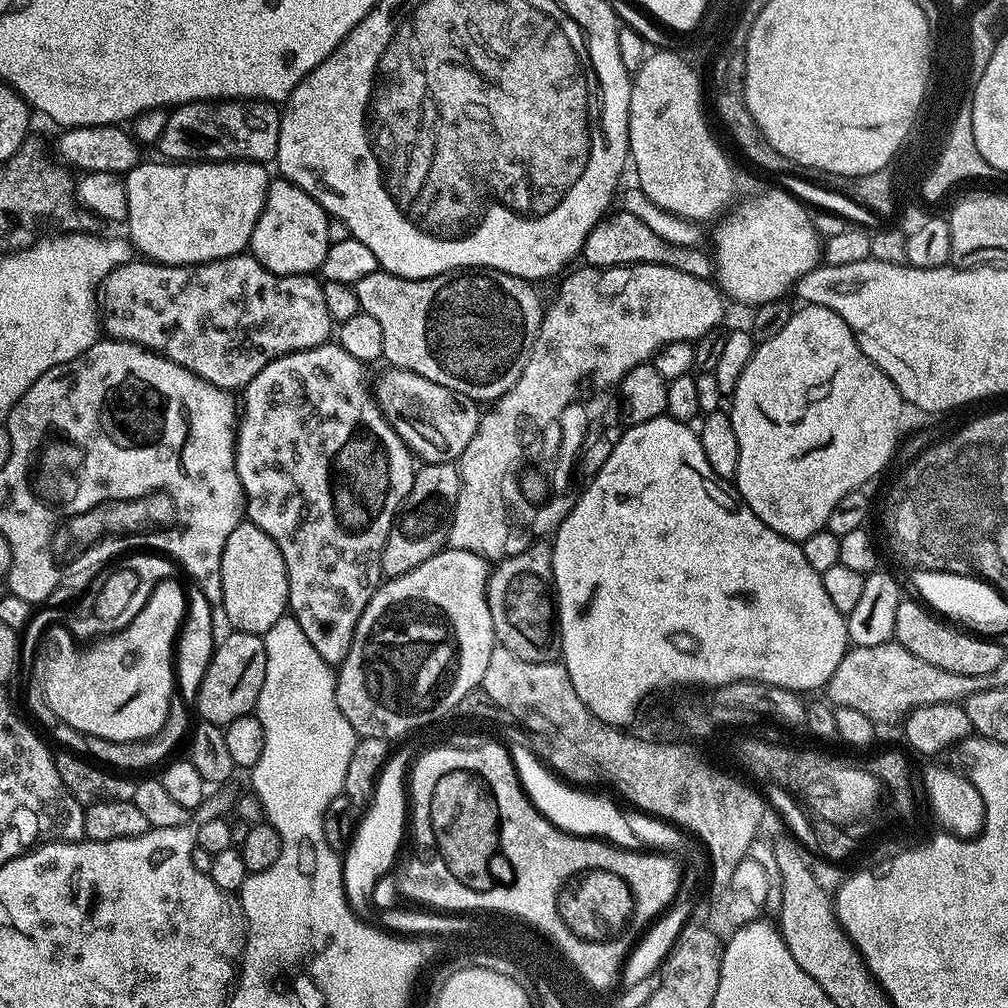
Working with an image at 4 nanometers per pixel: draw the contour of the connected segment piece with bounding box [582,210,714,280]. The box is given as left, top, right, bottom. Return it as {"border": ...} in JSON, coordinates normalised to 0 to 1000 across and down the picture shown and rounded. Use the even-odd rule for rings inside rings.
{"border":[[[618,208],[611,209],[600,213],[598,218],[593,219],[589,228],[581,236],[577,251],[580,263],[597,267],[616,266],[622,262],[652,262],[653,264],[665,264],[669,268],[677,268],[677,272],[688,272],[688,276],[707,277],[707,255],[703,251],[701,254],[694,244],[661,240],[661,236],[649,232],[649,228],[645,228],[645,224],[637,220],[637,216],[629,216],[629,212]]]}

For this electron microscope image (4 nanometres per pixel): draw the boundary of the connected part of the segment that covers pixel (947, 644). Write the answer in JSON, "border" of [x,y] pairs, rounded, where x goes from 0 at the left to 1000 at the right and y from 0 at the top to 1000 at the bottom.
{"border":[[[897,593],[891,601],[891,614],[887,617],[887,635],[903,645],[903,649],[915,653],[915,657],[923,657],[923,661],[931,661],[931,665],[942,665],[942,669],[982,669],[994,658],[998,643],[987,639],[987,634],[975,635],[975,630],[963,631],[962,628],[951,627],[948,623],[952,624],[926,609],[912,594]]]}

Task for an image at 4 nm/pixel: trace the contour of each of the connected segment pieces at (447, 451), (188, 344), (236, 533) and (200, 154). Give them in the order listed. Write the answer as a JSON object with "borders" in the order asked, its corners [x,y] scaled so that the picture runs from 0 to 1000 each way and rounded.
{"borders":[[[[386,364],[384,368],[378,371],[373,385],[371,381],[371,396],[377,402],[378,411],[385,416],[385,422],[396,431],[410,453],[416,454],[420,459],[443,460],[451,457],[466,435],[470,435],[474,416],[473,398],[450,387],[442,387],[442,383],[435,383],[435,379],[427,379],[427,375],[419,375],[410,369],[390,364]]],[[[249,252],[225,254],[219,258],[209,258],[203,262],[157,262],[146,256],[132,256],[119,266],[114,266],[103,277],[101,283],[101,325],[110,336],[128,337],[130,341],[140,341],[142,345],[149,345],[159,350],[166,357],[172,357],[177,363],[196,371],[204,379],[208,379],[217,385],[227,387],[240,387],[257,369],[268,359],[272,359],[278,353],[286,349],[295,349],[311,345],[316,341],[326,340],[331,329],[331,318],[327,315],[327,308],[323,304],[323,292],[320,281],[313,273],[305,274],[277,274],[268,268],[264,268],[254,259]]],[[[240,518],[234,523],[220,546],[220,606],[230,618],[231,624],[261,631],[286,607],[286,570],[284,558],[280,558],[280,546],[264,530],[248,518]]],[[[194,99],[190,103],[180,103],[167,111],[165,129],[157,140],[157,148],[167,161],[197,161],[199,159],[253,159],[265,164],[273,160],[278,132],[279,108],[265,99]]]]}

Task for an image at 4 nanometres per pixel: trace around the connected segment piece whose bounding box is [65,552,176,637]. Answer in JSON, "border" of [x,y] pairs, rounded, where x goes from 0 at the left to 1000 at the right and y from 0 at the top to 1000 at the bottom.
{"border":[[[137,548],[126,551],[117,564],[105,568],[96,583],[91,579],[79,595],[79,600],[69,604],[64,618],[75,619],[78,631],[104,631],[119,626],[136,611],[146,597],[152,584],[163,574],[168,574],[175,565],[170,555],[159,550]]]}

